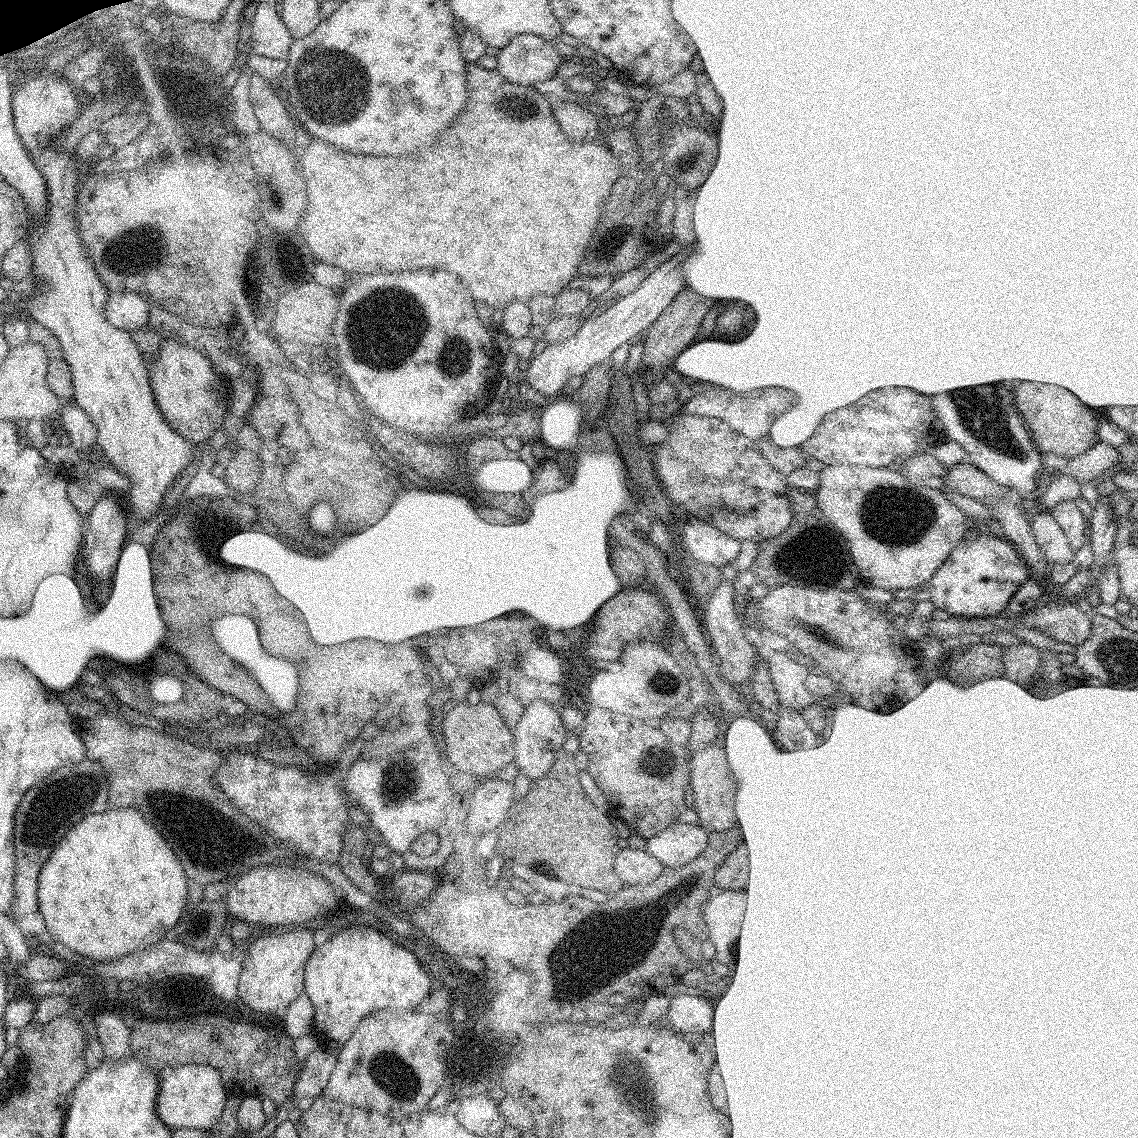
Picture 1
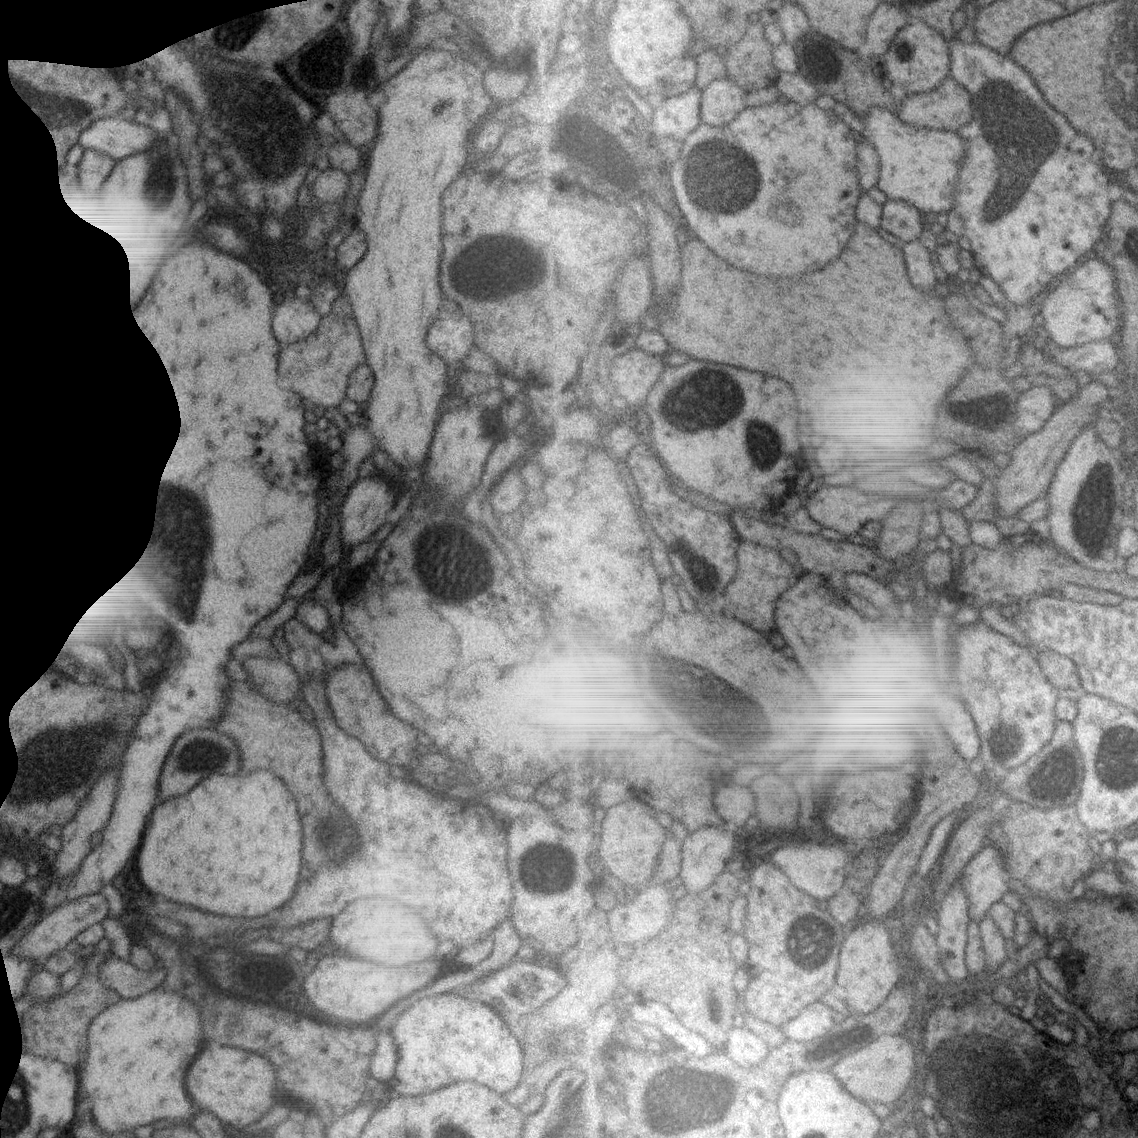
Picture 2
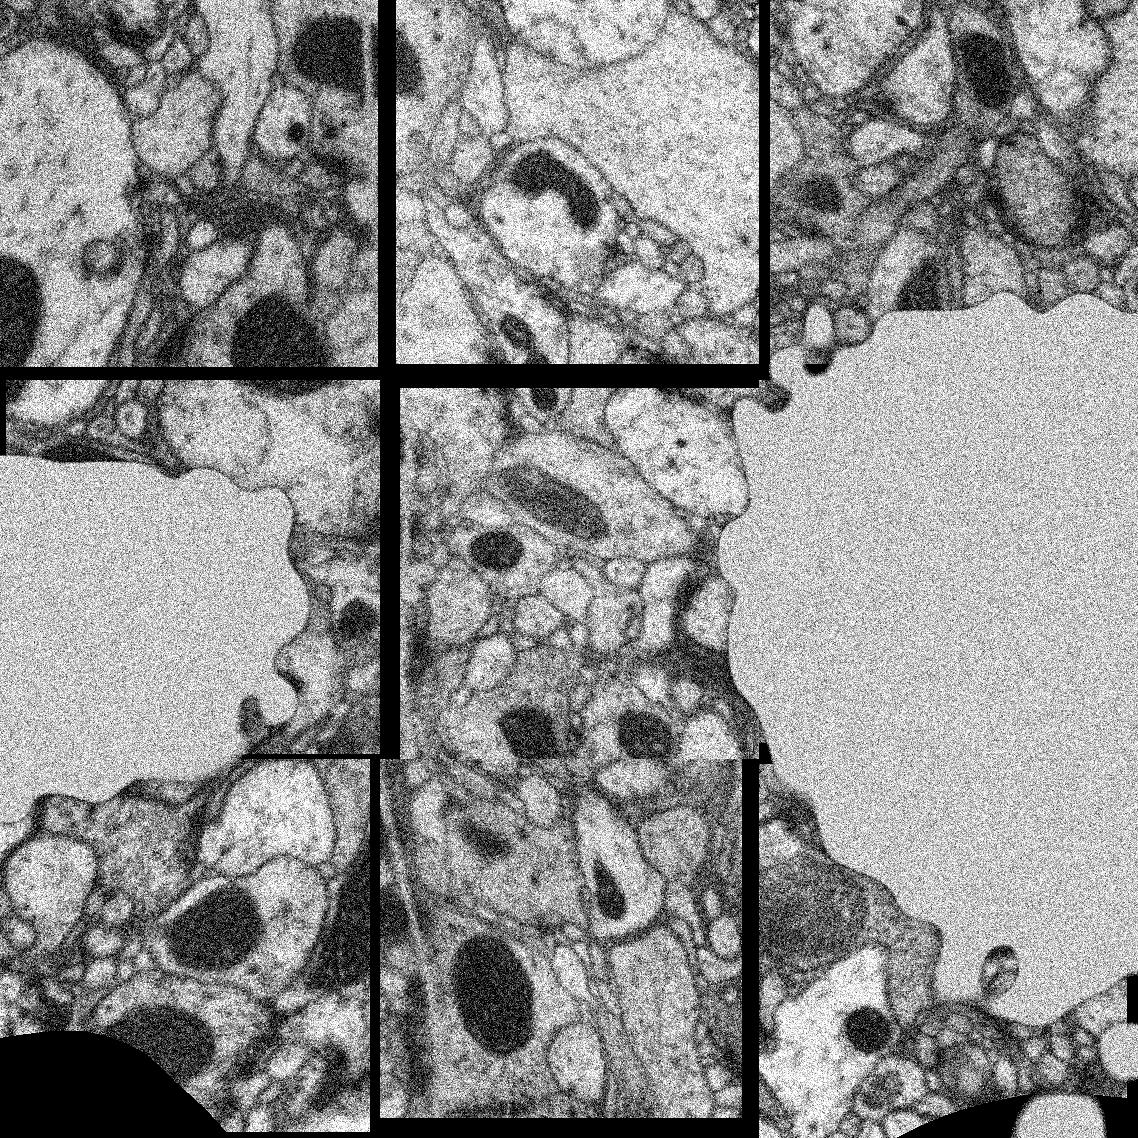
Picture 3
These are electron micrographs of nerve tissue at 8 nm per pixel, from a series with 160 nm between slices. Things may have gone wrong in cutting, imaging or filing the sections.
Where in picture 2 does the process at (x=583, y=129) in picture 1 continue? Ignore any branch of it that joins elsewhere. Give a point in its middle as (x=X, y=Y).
(x=918, y=257)

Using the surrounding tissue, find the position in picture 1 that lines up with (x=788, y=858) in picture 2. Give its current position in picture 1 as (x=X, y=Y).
(x=614, y=694)

